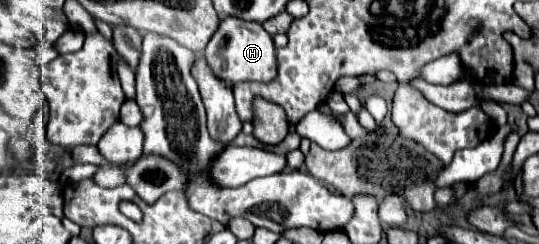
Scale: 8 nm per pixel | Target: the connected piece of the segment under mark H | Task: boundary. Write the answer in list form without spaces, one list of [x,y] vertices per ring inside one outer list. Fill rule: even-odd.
[[[226,17],[220,21],[218,31],[212,35],[204,59],[212,73],[234,87],[240,81],[272,81],[278,75],[278,61],[276,61],[276,47],[272,35],[256,21],[242,21],[238,17]]]

